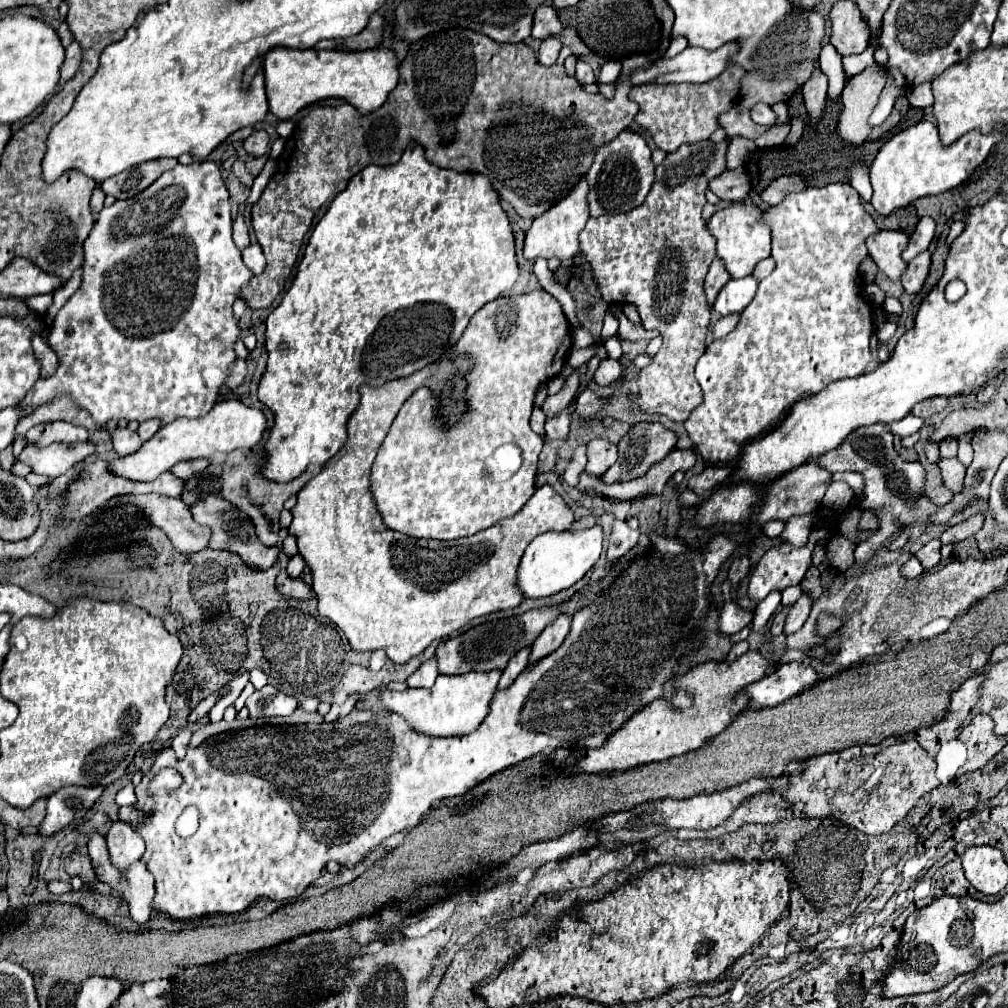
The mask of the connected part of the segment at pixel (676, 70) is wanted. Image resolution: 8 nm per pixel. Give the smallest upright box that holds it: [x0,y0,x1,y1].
[629,42,737,86]

